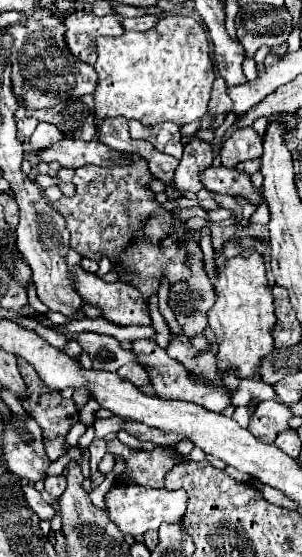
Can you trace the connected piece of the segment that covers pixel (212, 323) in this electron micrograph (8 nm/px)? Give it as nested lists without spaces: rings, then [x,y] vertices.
[[[253,253],[249,259],[243,257],[217,257],[217,303],[209,311],[209,327],[215,333],[215,343],[219,347],[217,351],[217,369],[221,373],[223,385],[231,391],[237,389],[239,381],[253,379],[261,381],[259,367],[263,365],[263,359],[271,355],[273,349],[273,337],[271,329],[275,325],[275,313],[273,313],[273,295],[267,287],[265,277],[265,263],[259,253]]]

